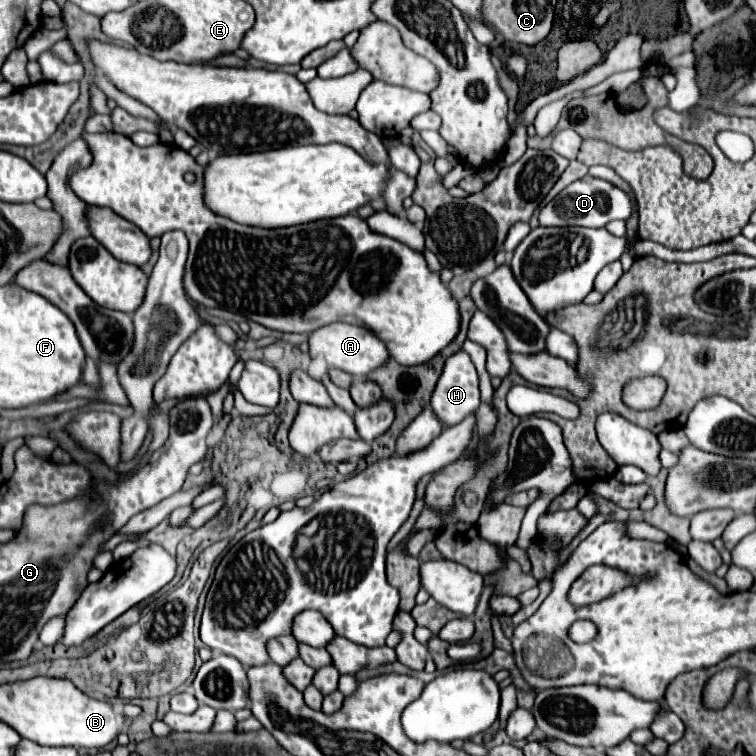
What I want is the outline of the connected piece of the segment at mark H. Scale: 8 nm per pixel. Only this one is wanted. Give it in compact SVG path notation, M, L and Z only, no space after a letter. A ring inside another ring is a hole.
M464 350L446 360L432 396L432 410L444 422L444 426L462 422L478 408L478 382L480 380L474 362Z

